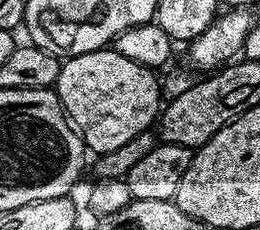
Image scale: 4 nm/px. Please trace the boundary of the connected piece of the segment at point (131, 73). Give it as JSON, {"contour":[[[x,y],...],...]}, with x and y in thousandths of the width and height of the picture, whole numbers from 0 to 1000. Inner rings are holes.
{"contour":[[[435,213],[346,222],[238,261],[204,391],[331,652],[385,678],[465,648],[481,613],[512,613],[527,578],[600,530],[619,483],[619,361],[596,326],[585,296],[527,283],[527,265],[496,265],[496,248],[465,248]]]}

